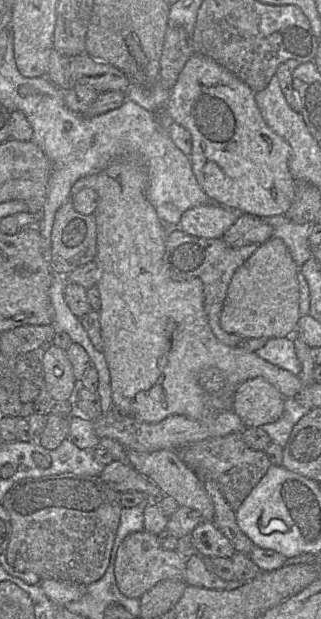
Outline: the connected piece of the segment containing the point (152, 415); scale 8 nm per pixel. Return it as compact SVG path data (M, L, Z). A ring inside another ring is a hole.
M125 158L125 159L120 159L120 160L116 160L113 163L111 163L106 169L104 169L103 171L94 174L94 175L90 175L87 176L85 178L82 178L80 180L78 180L74 186L71 189L71 201L72 198L74 196L76 196L81 190L85 189L85 188L90 188L93 189L97 192L98 196L99 196L99 204L98 207L94 213L94 216L96 218L96 223L97 223L97 255L96 255L96 262L99 266L99 276L98 276L98 280L97 280L97 286L99 288L100 291L100 295L101 295L101 302L102 302L102 306L100 309L100 324L101 324L101 333L102 333L102 338L103 338L103 343L104 343L104 356L110 371L110 377L111 377L111 389L112 389L112 401L113 401L113 406L116 410L118 410L120 413L131 416L139 421L142 422L147 422L147 423L159 423L161 421L163 421L164 419L166 419L169 416L174 416L174 415L179 415L179 416L185 416L187 418L193 419L193 420L200 420L202 419L204 416L206 416L208 413L210 412L222 412L222 411L211 411L211 397L203 390L203 388L199 385L198 383L198 375L199 373L206 368L209 367L215 367L220 369L226 376L227 381L229 382L229 384L231 384L232 386L234 386L236 389L245 381L251 379L251 378L255 378L255 377L262 377L264 379L266 379L268 382L270 382L274 387L276 387L280 393L286 398L295 398L296 395L303 389L304 385L301 382L300 378L298 377L298 375L295 375L293 373L291 373L288 370L284 370L282 368L279 368L267 361L265 361L264 359L260 358L256 352L249 352L246 351L245 349L243 349L240 346L236 346L236 347L230 347L227 346L223 343L221 343L213 334L209 323L208 323L208 319L207 319L207 315L204 309L204 294L203 294L203 282L201 281L201 279L199 278L193 278L187 281L175 281L173 280L169 274L168 274L168 270L166 268L166 264L164 263L164 253L165 253L165 242L168 236L168 232L169 232L169 228L167 228L165 226L164 223L161 222L161 220L159 219L159 217L157 216L156 210L153 207L153 205L149 202L149 200L146 197L146 187L147 187L147 182L148 182L148 175L147 175L147 170L145 168L145 166L140 163L139 161L137 161L136 159L132 159L132 158Z

